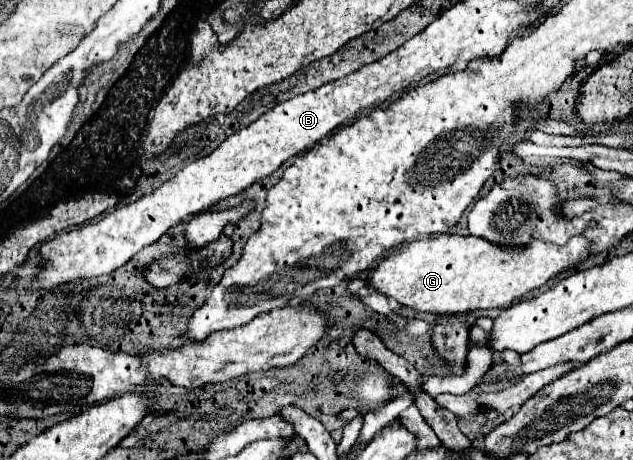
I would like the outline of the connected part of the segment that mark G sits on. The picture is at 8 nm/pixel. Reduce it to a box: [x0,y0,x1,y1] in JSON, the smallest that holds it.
[352,234,588,314]

